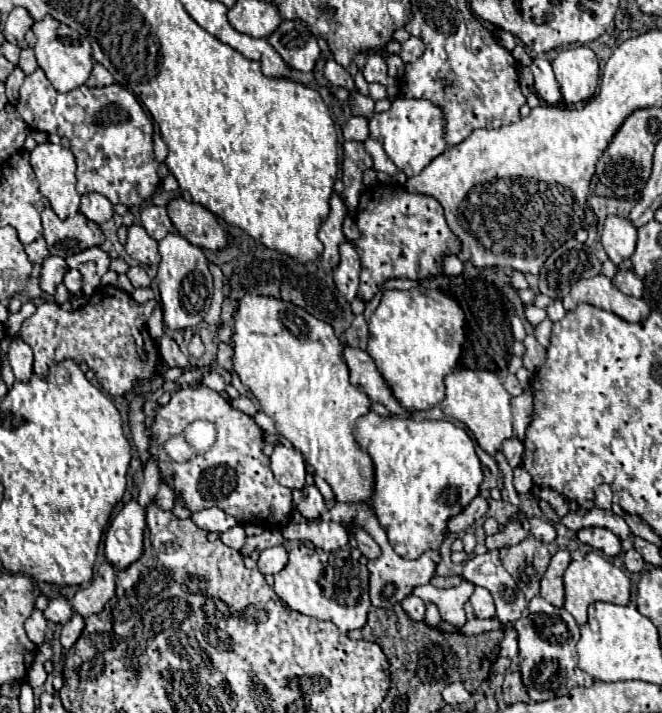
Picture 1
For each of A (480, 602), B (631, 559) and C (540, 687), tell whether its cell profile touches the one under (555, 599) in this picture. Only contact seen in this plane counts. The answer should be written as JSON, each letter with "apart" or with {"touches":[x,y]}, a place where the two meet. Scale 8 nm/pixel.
{"A":"apart","B":"apart","C":{"touches":[549,602]}}

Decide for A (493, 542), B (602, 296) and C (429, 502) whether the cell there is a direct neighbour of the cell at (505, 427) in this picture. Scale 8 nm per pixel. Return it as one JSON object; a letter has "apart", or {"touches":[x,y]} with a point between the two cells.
{"A":"apart","B":"apart","C":{"touches":[463,426]}}

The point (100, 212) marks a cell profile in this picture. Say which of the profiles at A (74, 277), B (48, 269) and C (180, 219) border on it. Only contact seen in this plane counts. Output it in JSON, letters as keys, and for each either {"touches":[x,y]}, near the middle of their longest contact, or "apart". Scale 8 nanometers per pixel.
{"A":"apart","B":"apart","C":"apart"}

